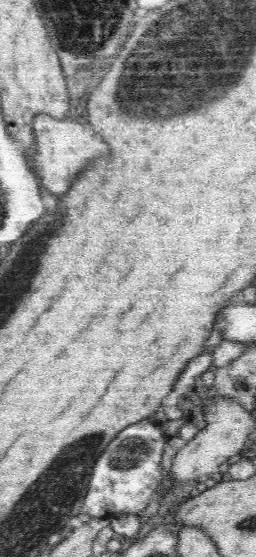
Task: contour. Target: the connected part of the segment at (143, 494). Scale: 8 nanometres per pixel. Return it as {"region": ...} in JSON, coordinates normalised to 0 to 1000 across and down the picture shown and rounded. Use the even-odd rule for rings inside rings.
{"region":[[[539,756],[484,767],[359,842],[320,917],[363,930],[422,934],[457,921],[543,923],[570,914],[594,885],[617,882],[617,871],[648,867],[648,853],[633,853],[641,799],[648,781],[625,763],[602,763],[586,756]]]}

